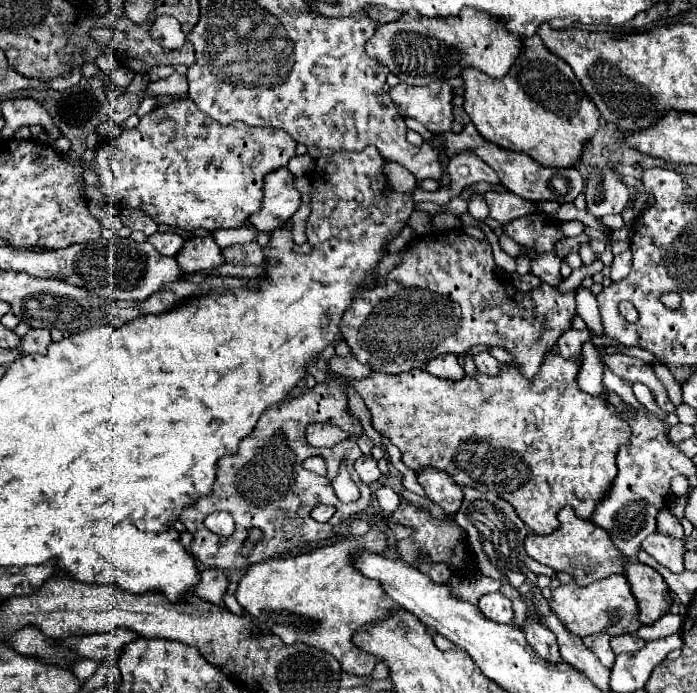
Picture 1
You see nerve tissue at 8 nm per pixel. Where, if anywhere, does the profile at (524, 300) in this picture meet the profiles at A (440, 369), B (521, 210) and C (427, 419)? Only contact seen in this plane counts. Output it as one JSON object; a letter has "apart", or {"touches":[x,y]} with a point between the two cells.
{"A":{"touches":[439,355]},"B":"apart","C":{"touches":[538,368]}}

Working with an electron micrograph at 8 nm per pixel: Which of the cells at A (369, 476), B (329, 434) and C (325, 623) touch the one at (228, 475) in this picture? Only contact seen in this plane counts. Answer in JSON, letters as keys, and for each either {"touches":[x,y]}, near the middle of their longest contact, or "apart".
{"A":{"touches":[358,473]},"B":{"touches":[330,425]},"C":{"touches":[266,559]}}

